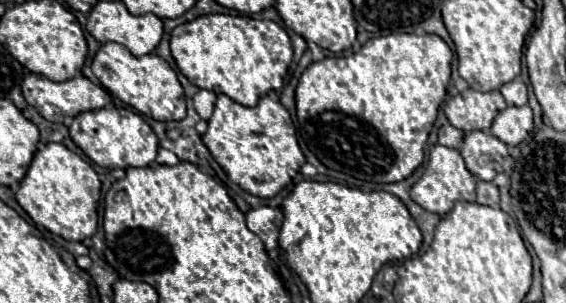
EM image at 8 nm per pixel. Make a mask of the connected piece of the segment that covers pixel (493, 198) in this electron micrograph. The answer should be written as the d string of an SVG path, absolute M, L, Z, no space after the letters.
M477 180L477 204L485 204L485 206L499 204L499 190L493 182Z

